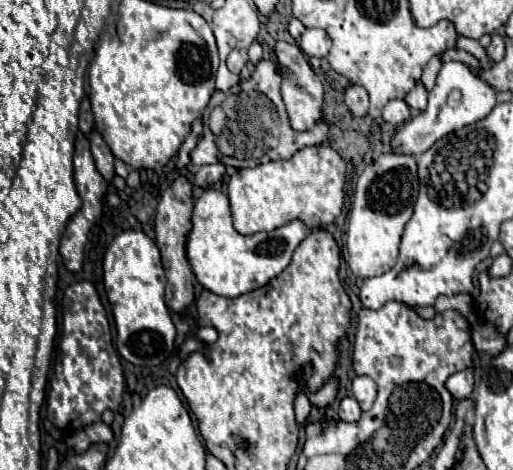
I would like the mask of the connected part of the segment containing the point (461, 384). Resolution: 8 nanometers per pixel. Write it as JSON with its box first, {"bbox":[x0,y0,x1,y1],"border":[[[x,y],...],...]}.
{"bbox":[446,366,476,400],"border":[[[468,366],[466,370],[460,370],[456,374],[452,374],[446,382],[446,388],[452,392],[452,396],[456,400],[462,400],[462,398],[472,398],[474,394],[474,388],[476,388],[476,372],[474,372],[476,366]]]}

